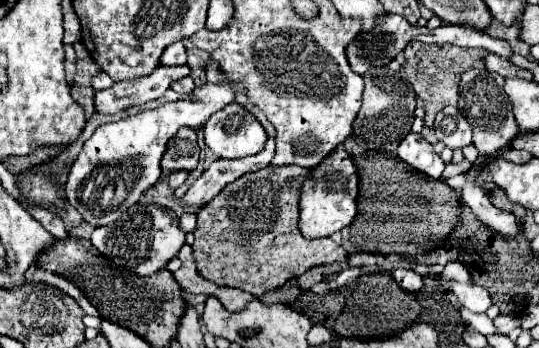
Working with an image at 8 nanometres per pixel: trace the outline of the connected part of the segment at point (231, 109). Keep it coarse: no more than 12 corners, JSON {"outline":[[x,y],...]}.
{"outline":[[240,104],[206,122],[218,158],[244,158],[266,146],[266,130]]}

